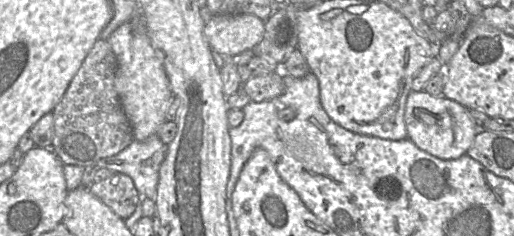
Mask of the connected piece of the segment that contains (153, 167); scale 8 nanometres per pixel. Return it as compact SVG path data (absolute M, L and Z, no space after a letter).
M158 134L143 141L134 139L118 154L101 159L95 164L112 172L128 175L141 198L149 198L156 203L159 183L159 170L168 151Z

